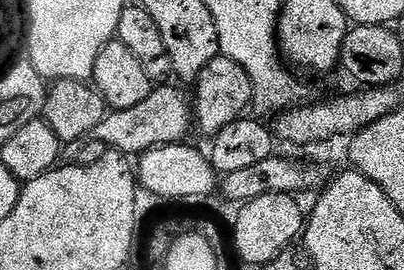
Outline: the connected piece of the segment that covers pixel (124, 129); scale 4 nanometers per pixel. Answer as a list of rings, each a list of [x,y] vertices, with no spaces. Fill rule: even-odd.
[[[169,85],[155,87],[148,98],[131,109],[107,113],[100,126],[90,132],[89,139],[102,141],[107,148],[129,156],[139,156],[160,145],[181,143],[193,125],[193,109],[186,99]]]

